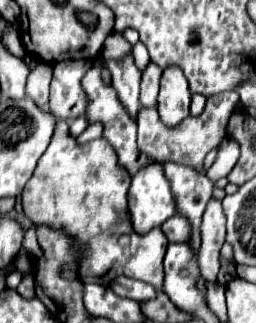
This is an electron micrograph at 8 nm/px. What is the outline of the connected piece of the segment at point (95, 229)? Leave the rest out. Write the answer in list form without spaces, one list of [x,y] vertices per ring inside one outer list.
[[[57,120],[55,132],[49,148],[41,156],[33,178],[27,182],[23,190],[23,212],[33,224],[51,224],[55,228],[63,228],[69,234],[75,234],[81,242],[81,282],[101,282],[101,286],[109,286],[117,276],[135,278],[151,284],[161,290],[163,286],[163,256],[167,250],[167,240],[161,228],[153,228],[147,234],[135,234],[129,212],[127,212],[127,190],[131,176],[123,166],[117,166],[117,154],[105,142],[105,138],[95,140],[93,144],[77,144],[77,140],[69,134],[69,124],[65,120]]]

